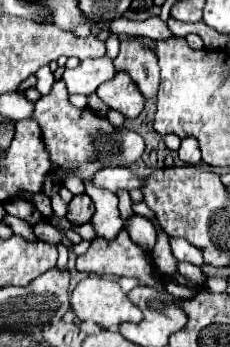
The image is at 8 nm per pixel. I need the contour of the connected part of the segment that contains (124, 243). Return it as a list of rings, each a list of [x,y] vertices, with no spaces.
[[[126,229],[112,241],[96,237],[90,243],[90,249],[76,259],[76,269],[96,275],[136,277],[142,285],[164,289],[164,283],[154,281],[152,263],[146,259],[146,253],[132,243]]]

